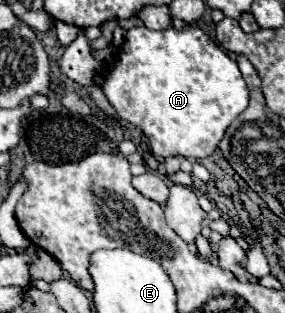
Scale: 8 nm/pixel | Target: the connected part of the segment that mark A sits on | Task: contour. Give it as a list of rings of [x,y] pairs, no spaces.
[[[144,25],[132,27],[116,65],[104,77],[102,91],[120,119],[144,131],[158,159],[168,155],[186,159],[210,157],[228,125],[250,101],[238,63],[196,25],[160,31]]]

